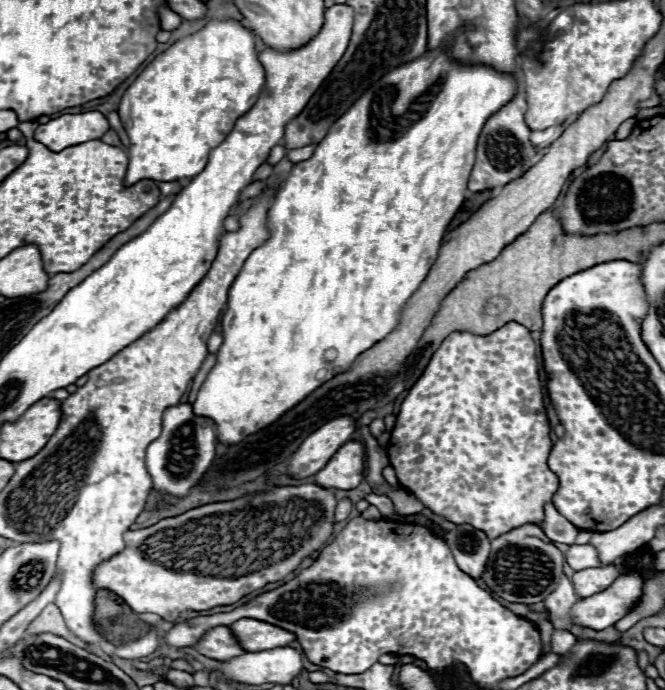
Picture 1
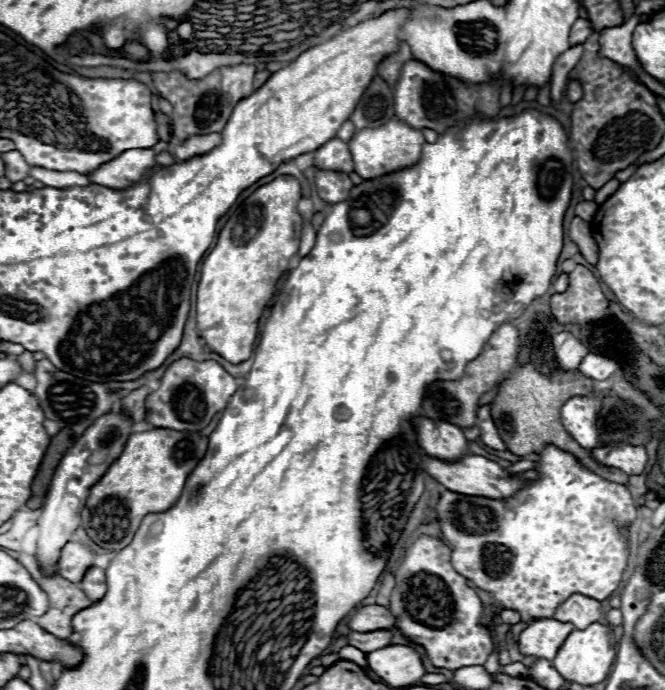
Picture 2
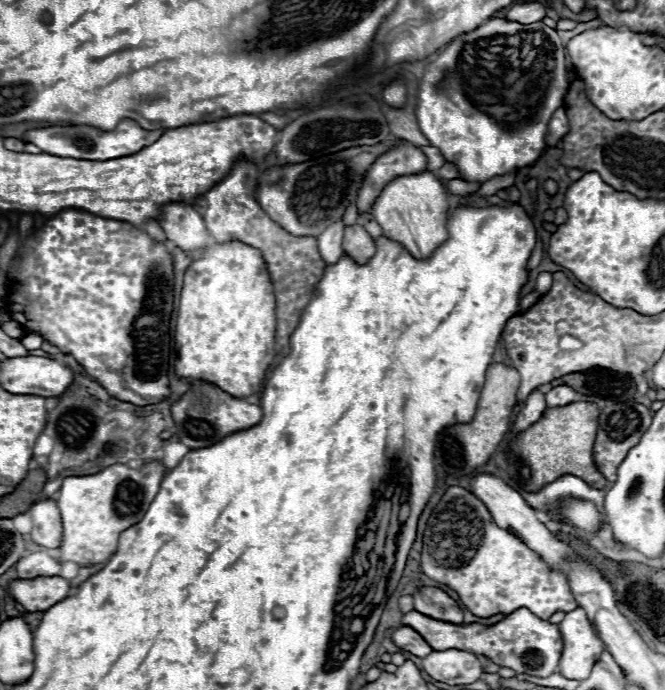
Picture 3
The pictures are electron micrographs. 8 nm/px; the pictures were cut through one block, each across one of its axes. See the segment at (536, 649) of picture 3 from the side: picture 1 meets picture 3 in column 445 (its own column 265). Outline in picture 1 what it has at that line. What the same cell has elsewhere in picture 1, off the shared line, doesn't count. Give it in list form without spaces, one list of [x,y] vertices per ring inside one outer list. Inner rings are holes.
[[[242,618],[230,626],[234,636],[238,638],[240,646],[248,652],[254,650],[272,650],[278,646],[288,646],[290,642],[296,640],[296,634],[290,634],[288,630],[282,630],[274,624],[262,622],[262,620],[252,620],[252,618]]]

